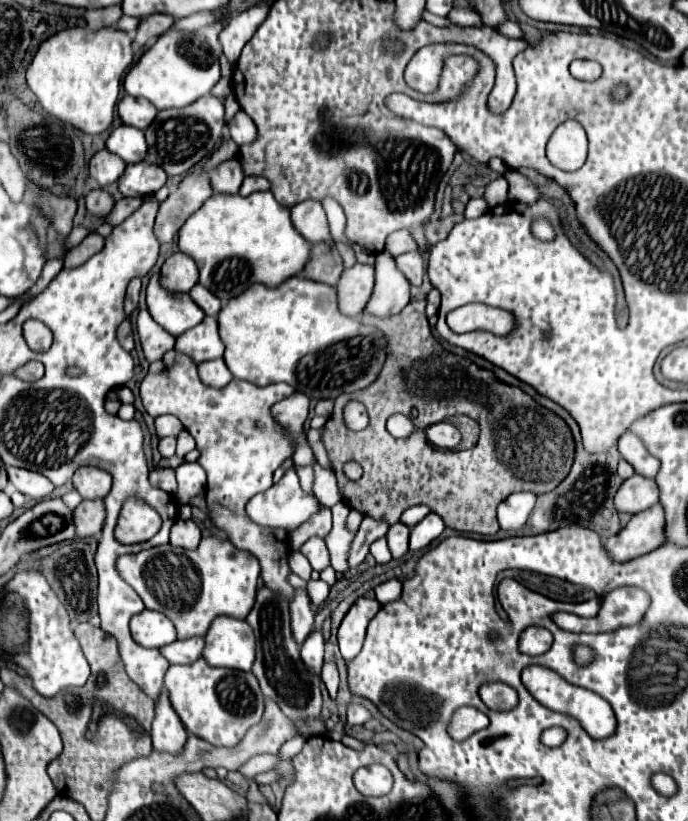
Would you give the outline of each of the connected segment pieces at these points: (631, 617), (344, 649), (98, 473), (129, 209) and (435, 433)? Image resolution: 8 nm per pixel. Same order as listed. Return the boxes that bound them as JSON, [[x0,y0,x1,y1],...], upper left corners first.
[[551,587,649,633],[337,597,381,659],[73,467,111,499],[105,197,143,225],[425,421,461,449]]

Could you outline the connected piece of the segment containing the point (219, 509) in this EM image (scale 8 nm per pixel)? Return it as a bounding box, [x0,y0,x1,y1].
[141,355,295,601]

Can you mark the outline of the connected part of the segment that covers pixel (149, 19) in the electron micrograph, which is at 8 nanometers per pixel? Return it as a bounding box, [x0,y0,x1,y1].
[133,13,175,49]

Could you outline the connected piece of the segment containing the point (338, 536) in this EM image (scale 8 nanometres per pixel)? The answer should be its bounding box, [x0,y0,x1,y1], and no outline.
[325,503,355,573]

